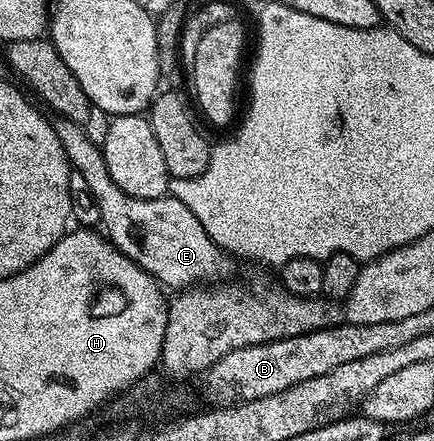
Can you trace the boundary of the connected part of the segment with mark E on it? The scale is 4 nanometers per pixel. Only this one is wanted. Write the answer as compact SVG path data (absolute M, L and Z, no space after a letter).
M58 118L53 128L63 145L63 153L69 159L70 168L87 181L87 189L91 189L99 204L101 227L109 242L157 280L162 288L174 287L172 290L180 293L190 287L232 280L229 278L233 275L234 260L217 247L211 237L207 237L207 229L199 225L199 217L195 217L183 201L172 197L140 199L123 193L123 189L111 181L111 173L107 173L104 150L91 141L79 125Z

